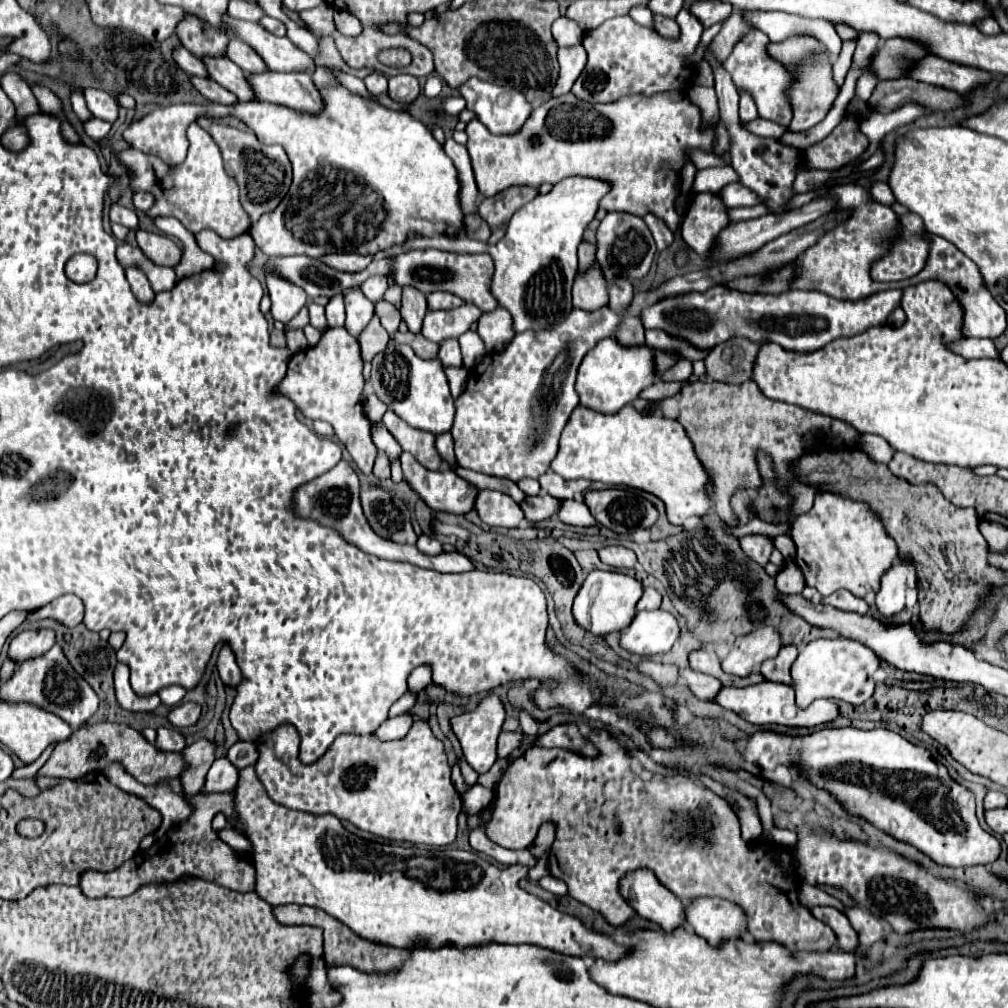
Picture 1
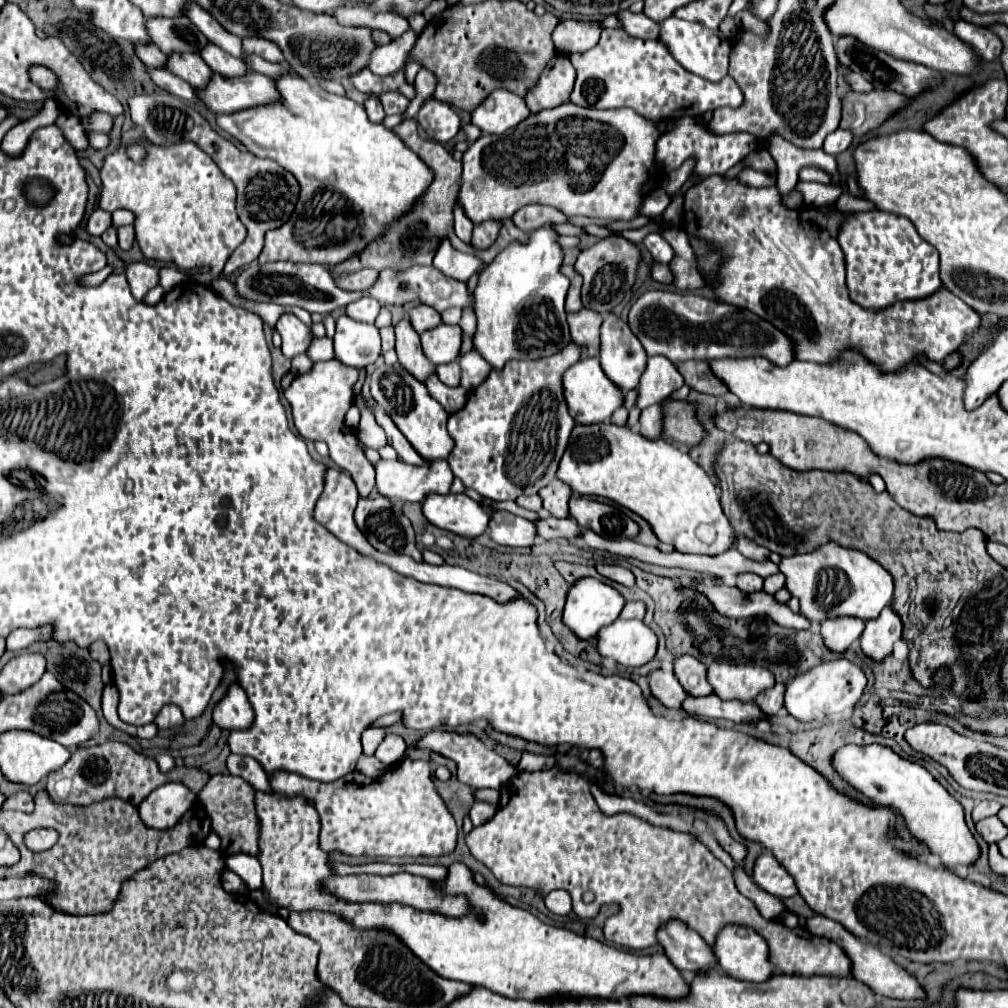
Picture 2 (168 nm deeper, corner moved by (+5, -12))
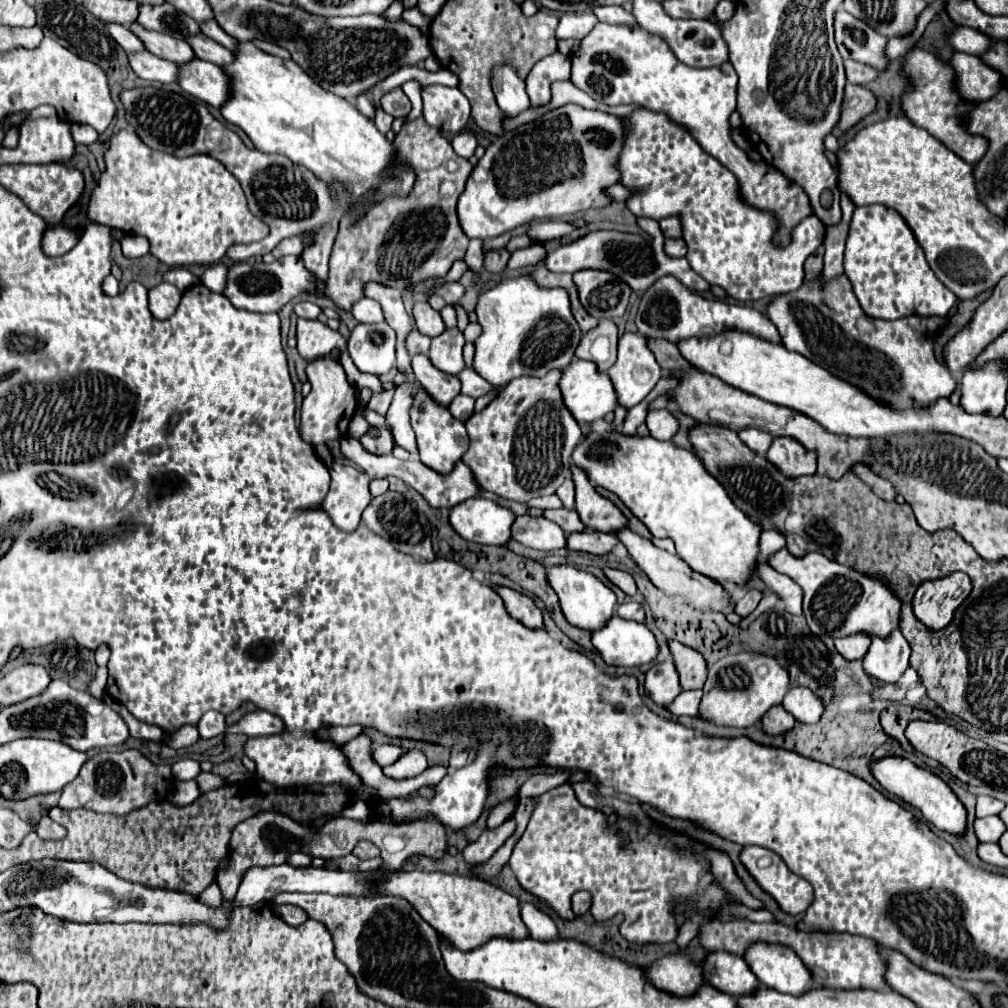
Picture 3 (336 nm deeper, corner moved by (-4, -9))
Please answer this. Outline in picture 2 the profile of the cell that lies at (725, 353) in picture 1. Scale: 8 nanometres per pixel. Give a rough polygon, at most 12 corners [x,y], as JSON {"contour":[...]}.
{"contour":[[705,361],[675,363],[685,385],[699,393],[725,395]]}

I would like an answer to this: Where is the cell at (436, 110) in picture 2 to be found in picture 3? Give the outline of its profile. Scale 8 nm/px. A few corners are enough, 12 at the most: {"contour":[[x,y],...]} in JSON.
{"contour":[[422,88],[422,116],[444,136],[464,130],[470,102],[458,88]]}

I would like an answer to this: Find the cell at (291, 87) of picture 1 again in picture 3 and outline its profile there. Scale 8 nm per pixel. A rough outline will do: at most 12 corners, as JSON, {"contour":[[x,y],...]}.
{"contour":[[216,64],[180,66],[178,84],[214,108],[232,96],[230,76]]}

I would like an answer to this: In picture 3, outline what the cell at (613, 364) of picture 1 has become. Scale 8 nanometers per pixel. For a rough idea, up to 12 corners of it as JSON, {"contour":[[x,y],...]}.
{"contour":[[574,360],[560,390],[578,422],[618,406],[612,380]]}

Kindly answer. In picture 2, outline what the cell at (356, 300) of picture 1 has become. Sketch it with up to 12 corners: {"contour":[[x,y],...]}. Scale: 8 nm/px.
{"contour":[[337,319],[335,359],[363,369],[381,355],[379,329]]}

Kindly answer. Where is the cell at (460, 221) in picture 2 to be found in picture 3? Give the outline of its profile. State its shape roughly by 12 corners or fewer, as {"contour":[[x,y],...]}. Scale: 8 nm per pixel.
{"contour":[[470,240],[464,262],[482,270],[482,240]]}

